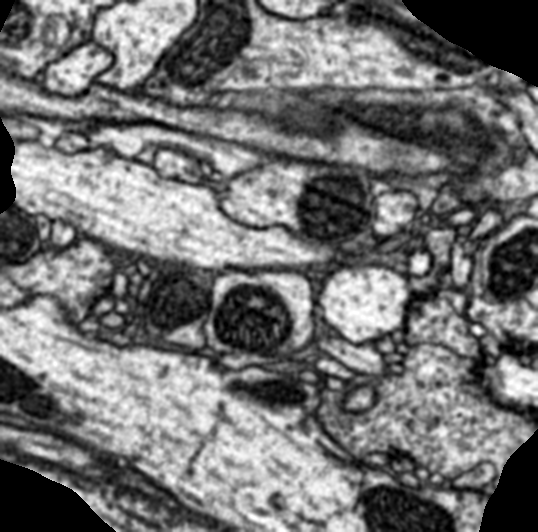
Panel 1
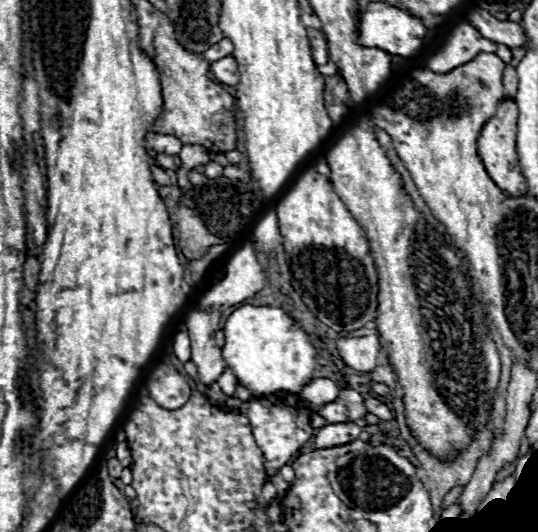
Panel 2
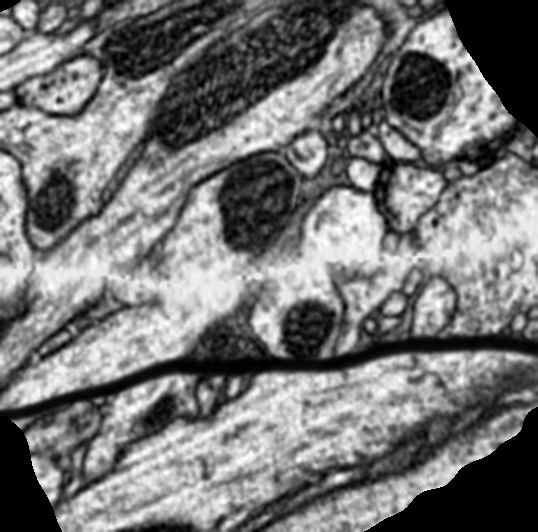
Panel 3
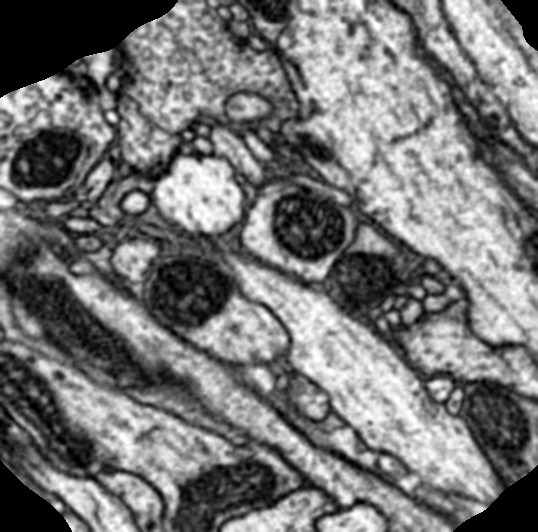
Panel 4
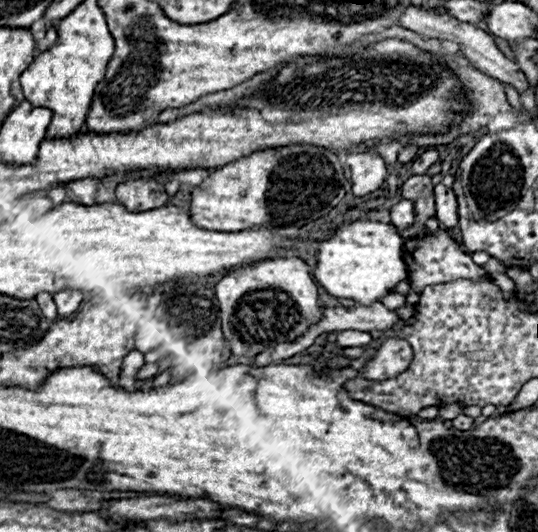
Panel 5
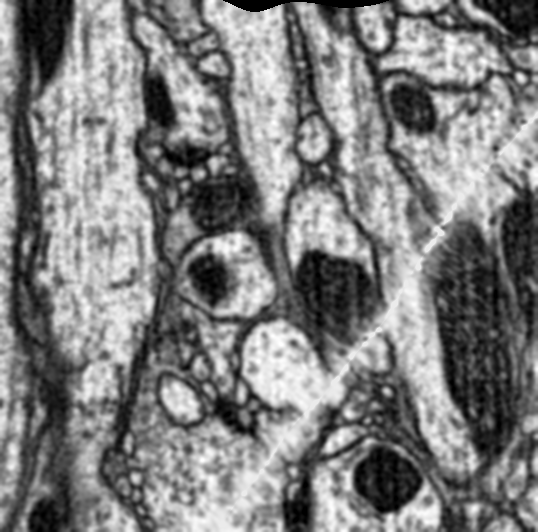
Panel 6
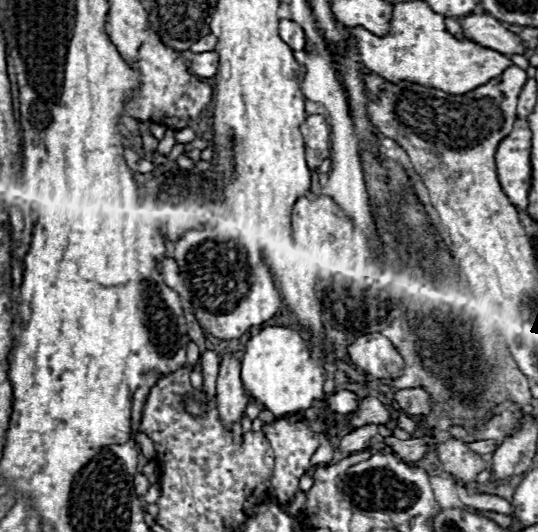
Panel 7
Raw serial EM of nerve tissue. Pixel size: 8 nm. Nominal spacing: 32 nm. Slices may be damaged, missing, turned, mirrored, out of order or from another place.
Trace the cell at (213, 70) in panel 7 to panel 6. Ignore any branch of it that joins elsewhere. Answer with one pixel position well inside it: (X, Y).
(213, 66)

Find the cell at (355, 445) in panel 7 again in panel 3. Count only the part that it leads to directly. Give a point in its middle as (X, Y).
(396, 146)

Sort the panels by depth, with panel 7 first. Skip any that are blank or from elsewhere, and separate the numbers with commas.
7, 1, 4, 5, 2, 3, 6

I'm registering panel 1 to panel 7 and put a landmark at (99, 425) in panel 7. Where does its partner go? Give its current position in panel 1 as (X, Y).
(338, 491)

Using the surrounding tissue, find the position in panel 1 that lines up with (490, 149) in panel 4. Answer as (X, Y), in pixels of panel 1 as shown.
(122, 469)

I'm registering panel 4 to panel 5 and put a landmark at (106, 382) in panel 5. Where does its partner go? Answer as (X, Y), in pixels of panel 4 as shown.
(467, 306)

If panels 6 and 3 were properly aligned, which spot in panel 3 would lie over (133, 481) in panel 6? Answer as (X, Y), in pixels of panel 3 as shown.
(523, 323)

